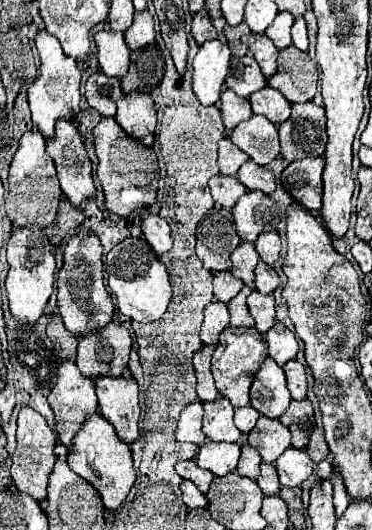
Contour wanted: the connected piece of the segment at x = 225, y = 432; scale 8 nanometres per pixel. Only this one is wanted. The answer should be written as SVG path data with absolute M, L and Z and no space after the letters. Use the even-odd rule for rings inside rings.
M218 396L216 400L204 404L202 432L214 442L236 442L242 436L242 432L234 426L232 416L232 404L224 396Z

